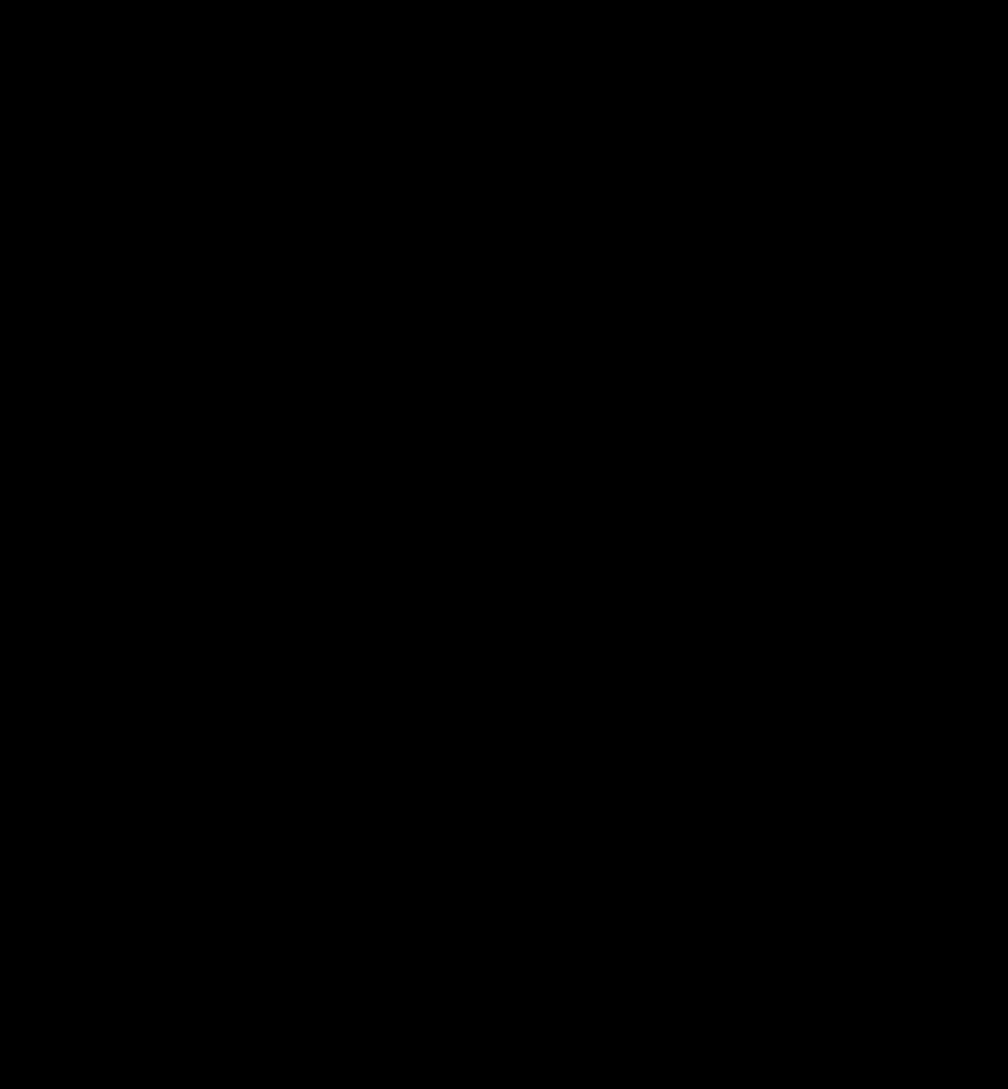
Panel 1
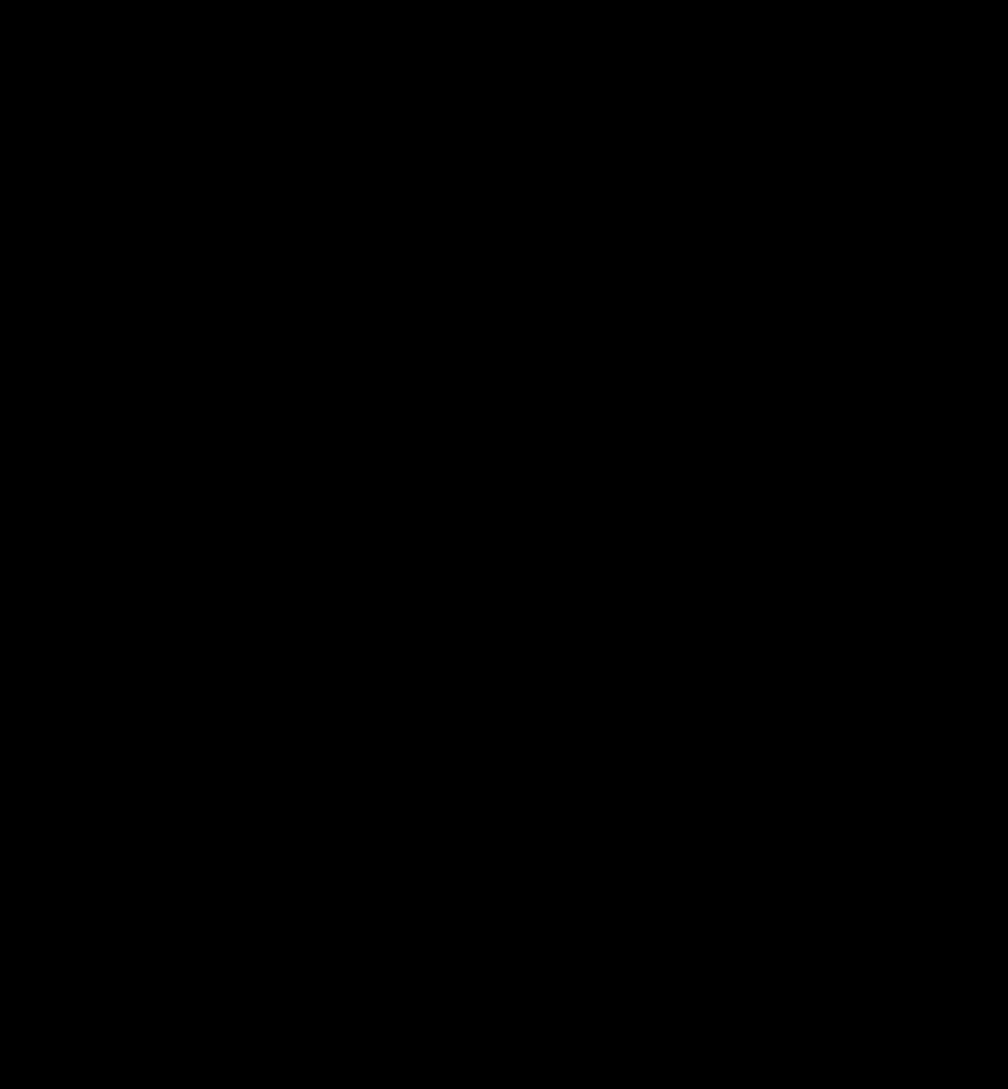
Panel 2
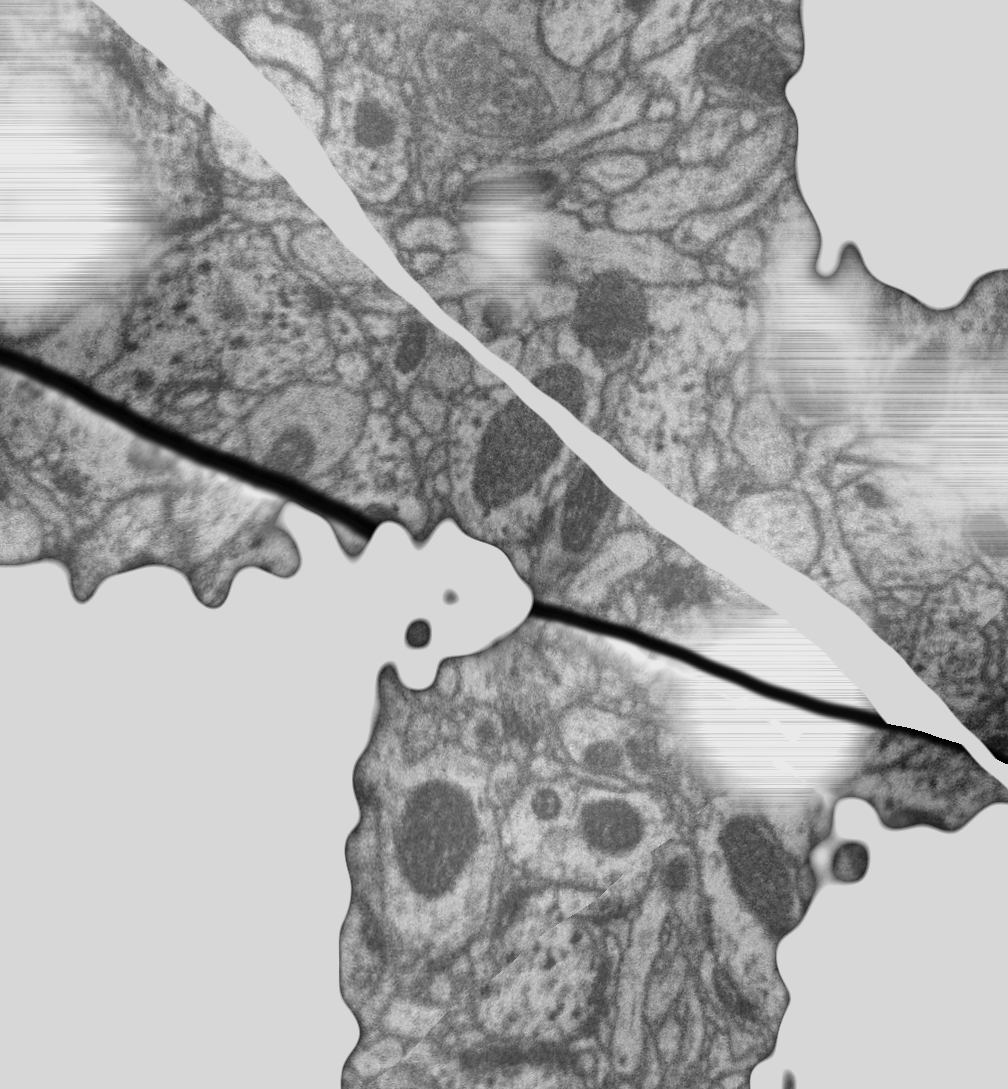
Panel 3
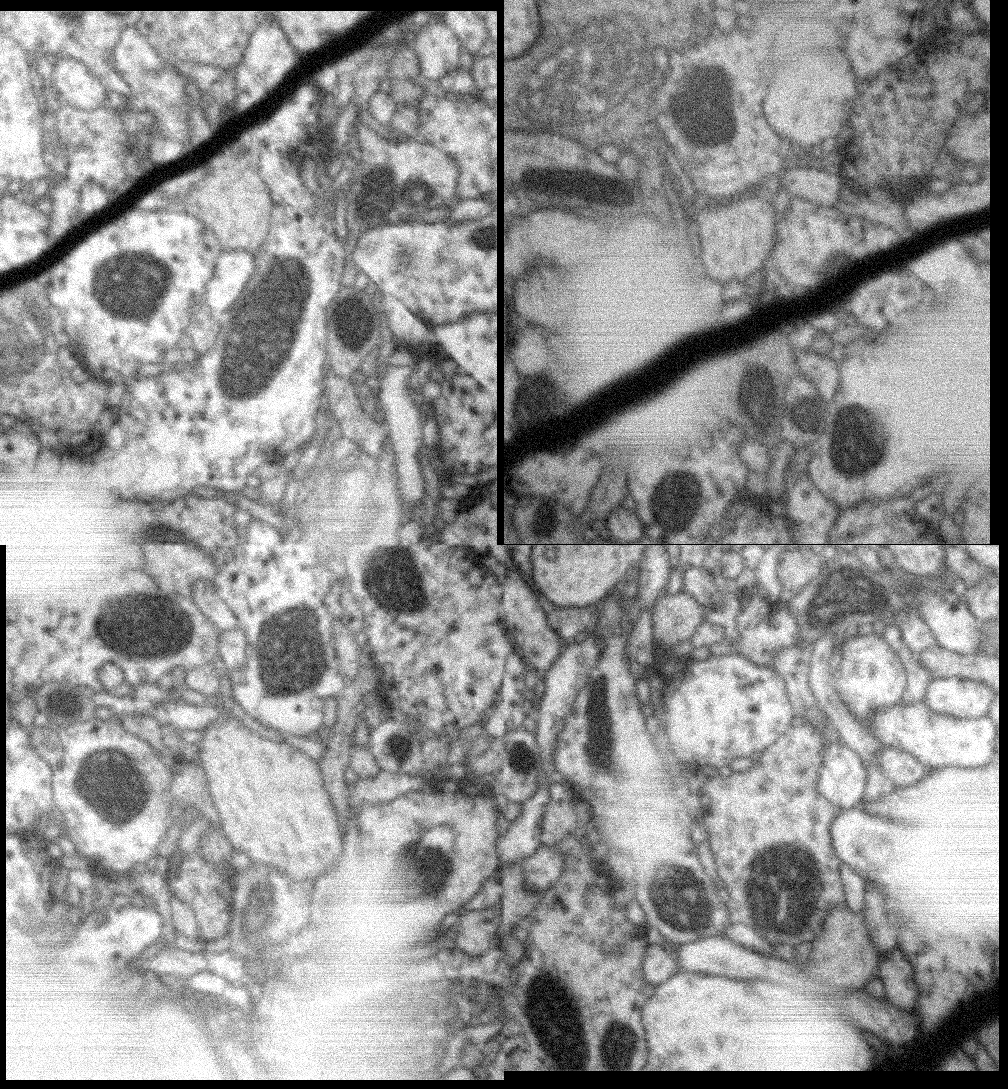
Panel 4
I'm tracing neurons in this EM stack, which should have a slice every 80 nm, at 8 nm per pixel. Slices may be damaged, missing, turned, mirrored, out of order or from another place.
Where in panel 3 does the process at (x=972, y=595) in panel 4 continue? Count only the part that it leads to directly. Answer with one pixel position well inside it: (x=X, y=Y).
(x=595, y=91)

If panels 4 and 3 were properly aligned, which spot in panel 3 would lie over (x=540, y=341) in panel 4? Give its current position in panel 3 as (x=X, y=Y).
(x=555, y=323)

